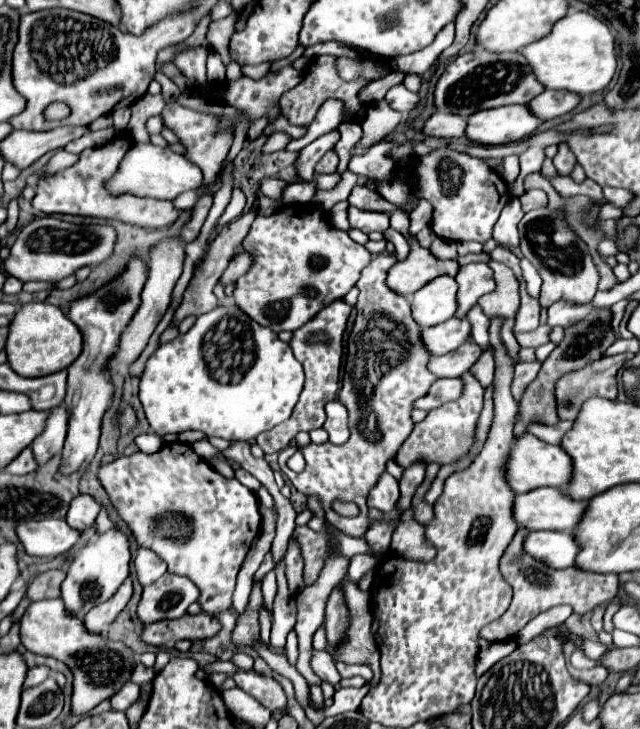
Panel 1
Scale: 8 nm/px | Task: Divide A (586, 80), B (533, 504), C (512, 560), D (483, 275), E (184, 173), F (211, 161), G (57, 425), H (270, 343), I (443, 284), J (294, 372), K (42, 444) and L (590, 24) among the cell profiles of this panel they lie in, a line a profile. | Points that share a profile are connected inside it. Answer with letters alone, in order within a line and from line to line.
A L
B
C
D
E
F
G K
H J
I

